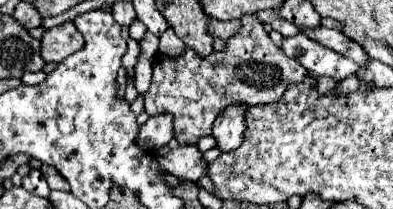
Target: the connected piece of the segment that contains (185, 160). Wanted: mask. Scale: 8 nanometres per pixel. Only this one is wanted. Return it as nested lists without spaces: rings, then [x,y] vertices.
[[[176,140],[168,142],[164,148],[156,152],[156,158],[160,160],[162,168],[168,174],[174,174],[184,180],[200,180],[208,176],[208,164],[204,160],[204,154],[196,148],[196,144],[178,144]]]

